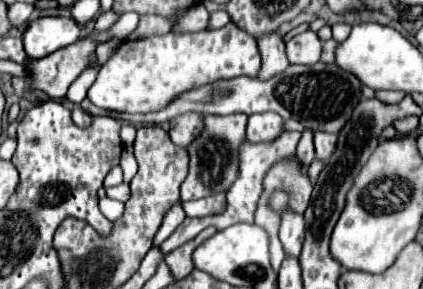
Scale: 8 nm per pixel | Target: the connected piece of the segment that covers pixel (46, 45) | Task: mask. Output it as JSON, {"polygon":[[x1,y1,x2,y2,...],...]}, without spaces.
{"polygon":[[40,17,28,23,22,39,28,57,40,59,80,41,80,25,72,17]]}

